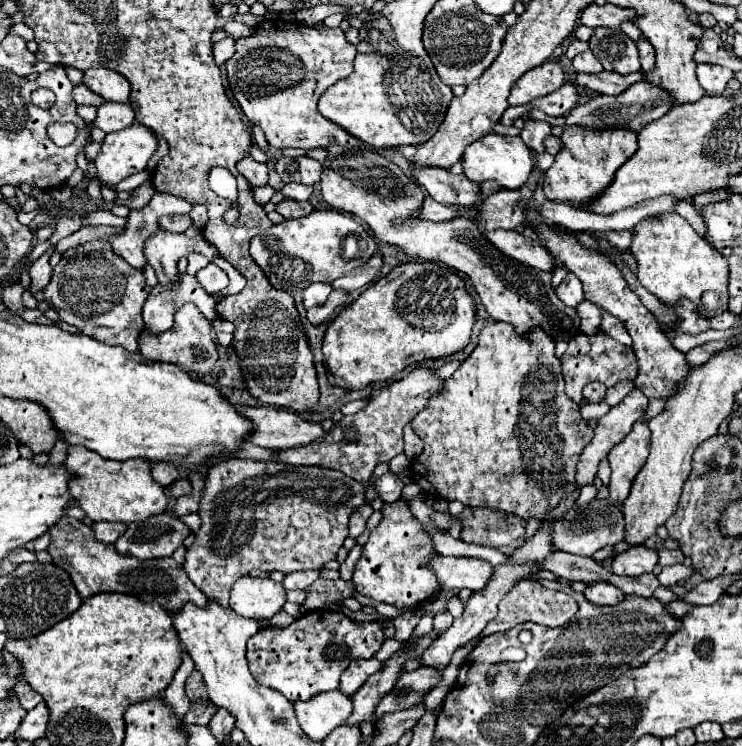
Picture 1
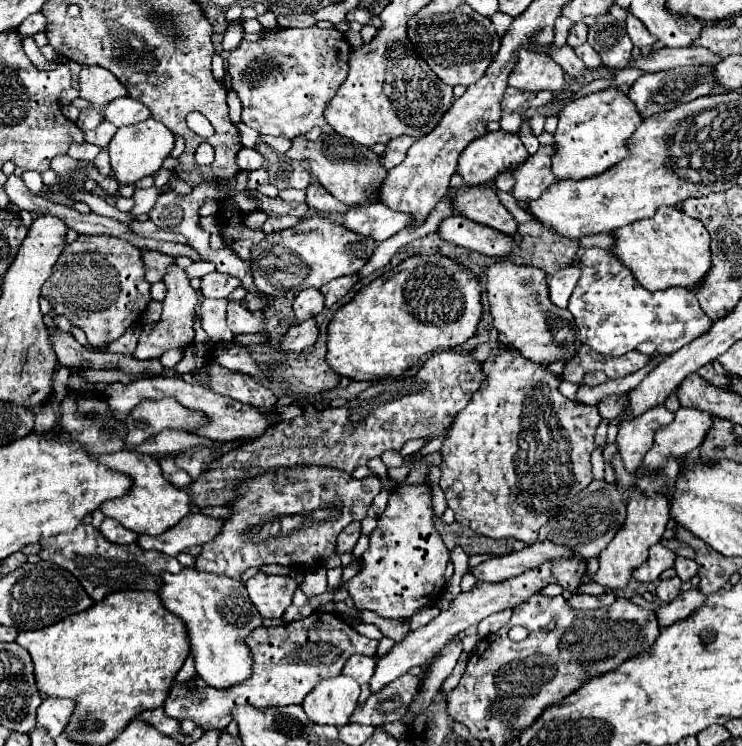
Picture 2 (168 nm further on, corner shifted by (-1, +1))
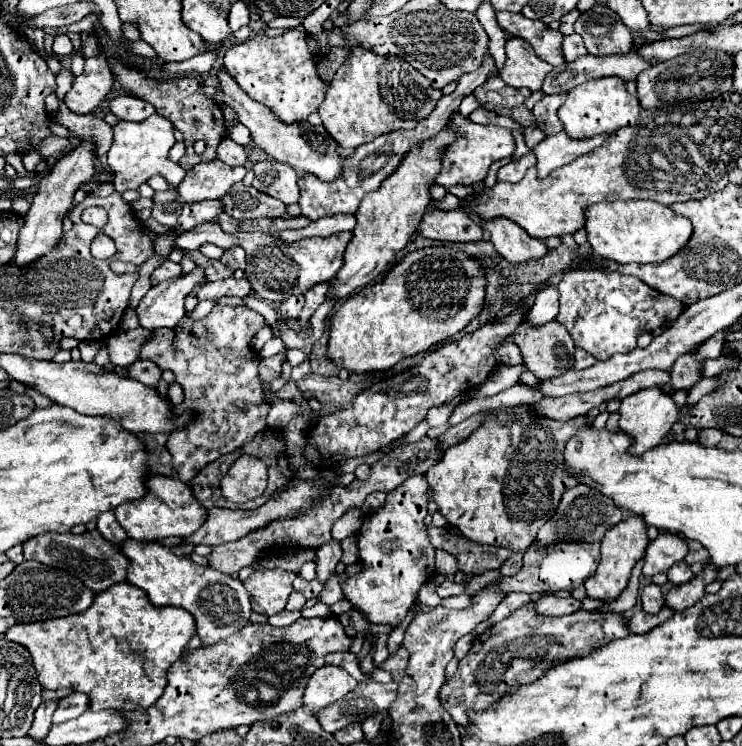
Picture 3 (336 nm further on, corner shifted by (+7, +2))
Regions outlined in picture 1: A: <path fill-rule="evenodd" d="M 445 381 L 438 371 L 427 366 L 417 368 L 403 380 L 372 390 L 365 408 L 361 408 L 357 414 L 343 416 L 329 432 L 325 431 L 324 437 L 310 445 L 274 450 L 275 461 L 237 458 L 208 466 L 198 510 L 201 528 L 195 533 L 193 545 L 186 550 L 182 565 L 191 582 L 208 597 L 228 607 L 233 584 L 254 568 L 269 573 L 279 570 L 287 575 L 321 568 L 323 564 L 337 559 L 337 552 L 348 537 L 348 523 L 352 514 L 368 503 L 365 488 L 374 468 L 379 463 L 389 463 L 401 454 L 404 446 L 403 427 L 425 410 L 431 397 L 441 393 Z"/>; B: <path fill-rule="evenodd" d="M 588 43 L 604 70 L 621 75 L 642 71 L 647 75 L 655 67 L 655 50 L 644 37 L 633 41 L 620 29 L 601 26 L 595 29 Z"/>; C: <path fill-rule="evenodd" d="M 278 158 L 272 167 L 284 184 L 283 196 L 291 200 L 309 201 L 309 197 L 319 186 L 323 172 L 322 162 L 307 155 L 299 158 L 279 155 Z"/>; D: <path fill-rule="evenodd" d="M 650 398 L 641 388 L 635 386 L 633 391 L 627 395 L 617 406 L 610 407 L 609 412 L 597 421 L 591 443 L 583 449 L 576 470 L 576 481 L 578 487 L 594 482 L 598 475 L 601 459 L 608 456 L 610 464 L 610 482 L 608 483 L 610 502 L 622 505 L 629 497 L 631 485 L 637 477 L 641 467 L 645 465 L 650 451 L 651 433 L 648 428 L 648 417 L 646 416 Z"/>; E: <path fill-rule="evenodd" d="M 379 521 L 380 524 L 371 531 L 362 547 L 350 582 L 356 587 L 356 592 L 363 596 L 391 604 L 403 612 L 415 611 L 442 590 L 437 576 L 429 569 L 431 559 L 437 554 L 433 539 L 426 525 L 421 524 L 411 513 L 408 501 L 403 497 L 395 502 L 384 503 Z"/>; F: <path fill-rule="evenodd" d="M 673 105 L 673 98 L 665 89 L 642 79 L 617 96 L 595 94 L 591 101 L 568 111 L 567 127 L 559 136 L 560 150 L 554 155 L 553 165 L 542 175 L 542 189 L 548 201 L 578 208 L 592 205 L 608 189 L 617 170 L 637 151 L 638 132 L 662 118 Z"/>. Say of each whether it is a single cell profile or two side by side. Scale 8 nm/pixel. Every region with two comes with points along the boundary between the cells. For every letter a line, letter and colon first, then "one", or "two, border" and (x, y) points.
A: two, border (275, 461), (292, 465), (321, 465), (331, 469), (338, 469), (365, 485)
B: two, border (636, 41), (636, 49), (642, 70)
C: two, border (284, 184), (298, 182), (316, 186)
D: two, border (645, 415), (631, 427), (608, 452), (608, 455)
E: one
F: two, border (567, 127), (573, 124), (582, 124), (590, 129), (618, 127), (637, 133)

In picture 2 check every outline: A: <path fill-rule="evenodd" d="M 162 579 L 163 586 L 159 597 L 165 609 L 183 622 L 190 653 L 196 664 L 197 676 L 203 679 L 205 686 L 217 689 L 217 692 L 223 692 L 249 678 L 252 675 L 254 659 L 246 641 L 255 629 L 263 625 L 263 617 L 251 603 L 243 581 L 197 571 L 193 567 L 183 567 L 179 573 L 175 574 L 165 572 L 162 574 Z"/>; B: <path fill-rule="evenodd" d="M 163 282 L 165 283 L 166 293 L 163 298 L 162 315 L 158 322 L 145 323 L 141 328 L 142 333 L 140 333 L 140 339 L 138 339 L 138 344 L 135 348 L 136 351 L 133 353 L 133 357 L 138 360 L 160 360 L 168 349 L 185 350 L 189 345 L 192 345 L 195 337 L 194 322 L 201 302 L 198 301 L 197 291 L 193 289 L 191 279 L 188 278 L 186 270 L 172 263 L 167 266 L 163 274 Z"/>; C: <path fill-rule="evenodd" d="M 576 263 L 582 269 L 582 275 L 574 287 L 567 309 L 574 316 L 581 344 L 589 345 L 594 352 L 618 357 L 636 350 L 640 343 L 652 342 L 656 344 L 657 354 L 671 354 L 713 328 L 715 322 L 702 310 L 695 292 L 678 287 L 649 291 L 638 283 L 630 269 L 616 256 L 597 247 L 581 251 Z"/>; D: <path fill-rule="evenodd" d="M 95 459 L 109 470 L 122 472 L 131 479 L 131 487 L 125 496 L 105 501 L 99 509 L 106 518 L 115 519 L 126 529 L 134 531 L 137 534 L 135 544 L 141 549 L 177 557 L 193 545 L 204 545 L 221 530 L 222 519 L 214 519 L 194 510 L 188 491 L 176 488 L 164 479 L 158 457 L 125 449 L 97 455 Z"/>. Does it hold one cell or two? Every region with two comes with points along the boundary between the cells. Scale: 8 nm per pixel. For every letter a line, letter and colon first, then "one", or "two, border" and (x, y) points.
A: one
B: one
C: one
D: two, border (194, 510), (161, 533), (155, 535), (137, 534)

